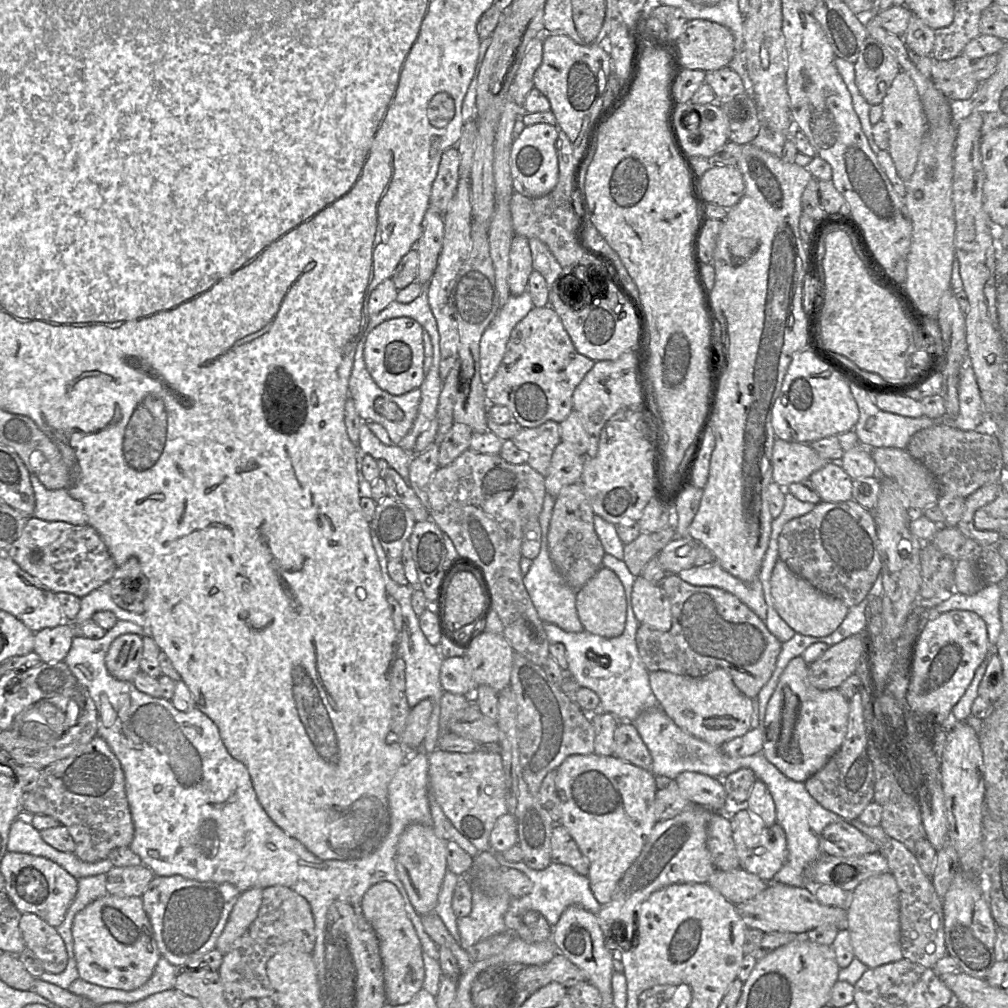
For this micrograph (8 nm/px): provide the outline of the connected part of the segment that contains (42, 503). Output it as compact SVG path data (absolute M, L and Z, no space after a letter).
M30 473L30 481L35 496L35 509L32 516L48 522L88 524L83 503L73 498L67 489L48 490L32 473Z

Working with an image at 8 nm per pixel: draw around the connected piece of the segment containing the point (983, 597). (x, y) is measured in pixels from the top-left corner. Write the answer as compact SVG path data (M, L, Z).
M1004 580L1004 587L1000 584L984 585L977 593L973 595L964 595L959 592L954 592L948 599L942 601L933 609L926 609L926 611L931 614L931 617L937 617L940 614L943 614L951 610L967 610L975 612L985 621L987 626L989 644L990 646L993 646L994 650L994 646L1002 631L999 604L1000 604L1000 598L1004 591L1005 591L1005 580Z

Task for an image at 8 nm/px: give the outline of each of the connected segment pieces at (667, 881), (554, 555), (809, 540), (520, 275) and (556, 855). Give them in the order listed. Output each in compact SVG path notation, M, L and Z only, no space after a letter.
M694 806L677 816L657 822L640 855L625 872L609 903L601 907L596 915L603 933L606 946L606 935L613 933L613 925L623 929L616 931L622 938L620 946L627 950L633 937L633 924L636 910L649 896L672 884L707 883L716 870L707 847L707 824L712 811L701 806Z
M581 482L563 487L556 497L548 529L549 556L556 570L575 591L602 567L605 551L595 531L594 515Z
M854 500L839 503L821 501L809 513L788 521L778 537L778 552L779 559L785 562L793 573L823 594L841 600L849 608L868 596L882 569L873 514Z
M515 235L510 249L509 289L519 296L528 290L528 280L534 271L529 239Z
M561 825L552 830L551 860L573 868L578 874L588 877L589 866L577 844Z

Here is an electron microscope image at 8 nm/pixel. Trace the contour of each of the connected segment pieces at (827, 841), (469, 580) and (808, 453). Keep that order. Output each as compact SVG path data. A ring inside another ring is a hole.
M848 821L829 824L821 834L822 852L838 857L857 857L879 852L879 846Z
M464 570L455 572L446 588L445 622L448 629L457 631L469 625L483 605L484 596L476 578Z
M775 439L772 451L772 478L775 483L787 488L792 483L809 479L829 462L809 444Z

